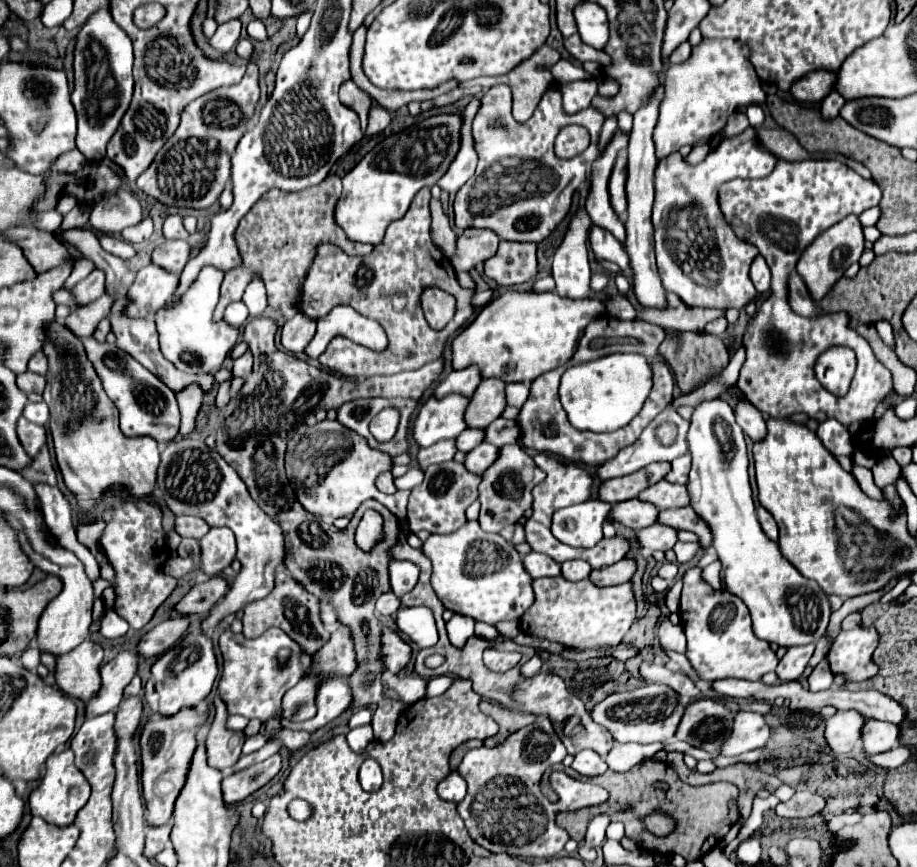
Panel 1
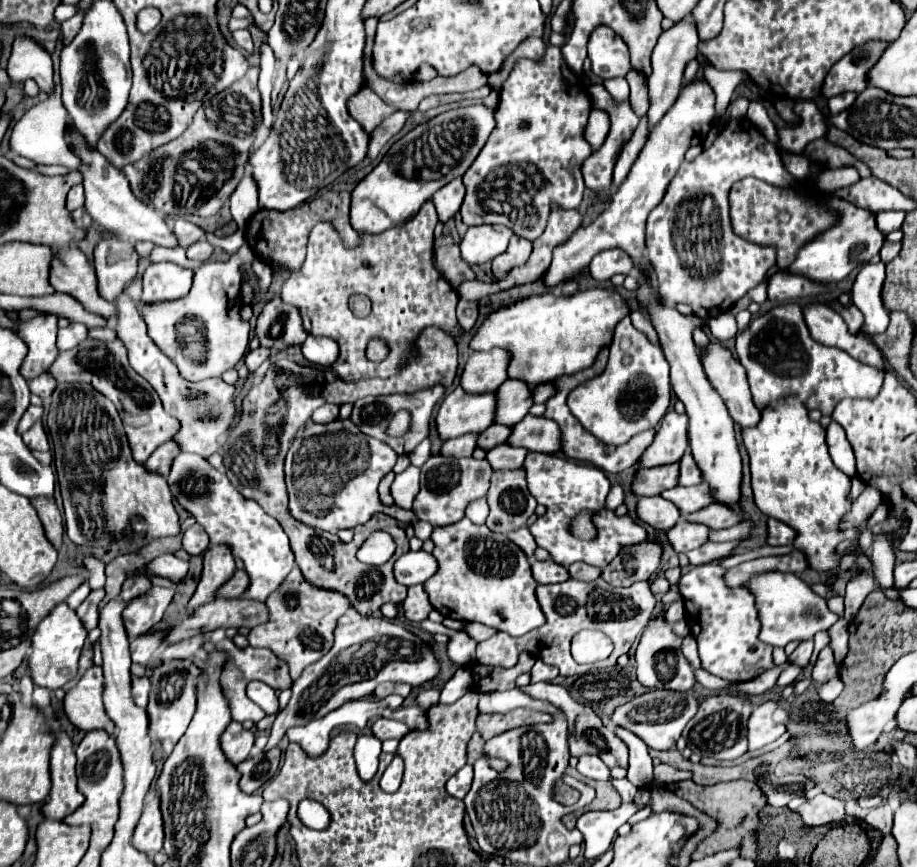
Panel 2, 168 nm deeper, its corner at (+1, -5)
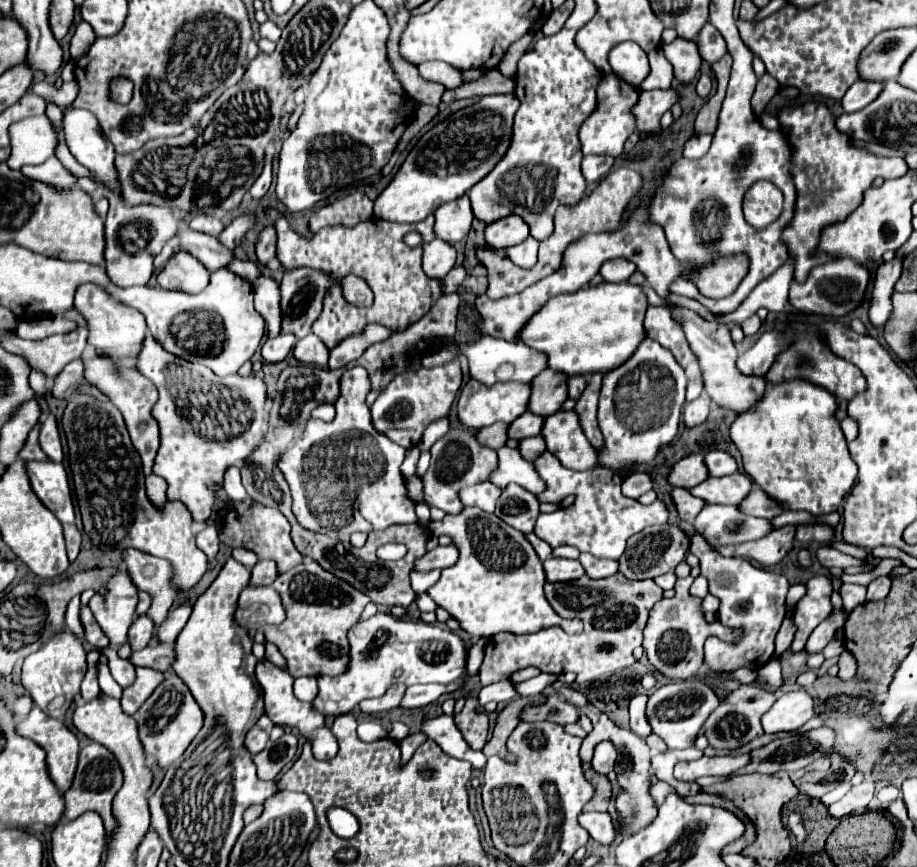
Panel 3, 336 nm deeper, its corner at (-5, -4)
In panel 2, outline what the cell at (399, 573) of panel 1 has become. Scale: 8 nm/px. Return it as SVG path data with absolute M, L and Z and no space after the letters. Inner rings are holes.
M407 552L395 562L395 576L403 586L415 586L425 584L437 572L437 568L437 560L431 552Z

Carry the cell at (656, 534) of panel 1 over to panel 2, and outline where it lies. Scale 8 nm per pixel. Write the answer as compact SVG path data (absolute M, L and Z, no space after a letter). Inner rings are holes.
M681 518L679 524L669 530L667 536L669 536L669 542L673 544L675 552L689 552L689 550L695 550L695 548L703 546L705 542L709 542L709 532L711 532L709 526Z

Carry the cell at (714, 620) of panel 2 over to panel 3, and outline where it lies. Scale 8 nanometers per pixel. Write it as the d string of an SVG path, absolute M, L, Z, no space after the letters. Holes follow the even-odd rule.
M701 537L691 539L689 552L699 557L701 575L709 579L709 593L719 599L719 621L731 629L741 629L743 635L739 641L727 643L719 637L709 637L705 641L705 663L717 671L735 671L737 667L757 669L763 667L773 657L773 639L781 627L781 621L787 613L785 597L789 583L779 573L769 573L753 567L747 559L741 557L721 557L713 547Z

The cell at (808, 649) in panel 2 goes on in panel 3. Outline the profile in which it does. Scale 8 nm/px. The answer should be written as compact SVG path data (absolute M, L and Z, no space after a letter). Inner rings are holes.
M835 609L835 615L827 617L827 619L811 633L805 651L807 651L809 655L819 653L819 651L833 639L833 633L835 633L839 627L843 627L843 623L845 623L843 617L845 617L845 615L843 615L843 609Z

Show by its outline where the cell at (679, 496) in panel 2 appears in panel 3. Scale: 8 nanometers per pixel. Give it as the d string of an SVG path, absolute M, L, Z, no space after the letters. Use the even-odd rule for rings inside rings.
M733 473L727 477L709 477L691 489L691 495L703 499L707 505L723 503L737 505L751 489L751 479L743 473Z

